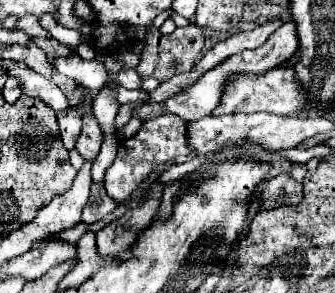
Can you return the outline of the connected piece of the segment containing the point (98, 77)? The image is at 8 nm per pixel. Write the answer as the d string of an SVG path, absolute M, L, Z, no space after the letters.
M69 54L65 58L57 58L53 62L53 66L59 74L73 78L87 88L101 88L105 78L107 78L107 70L101 62L83 60L79 54Z

